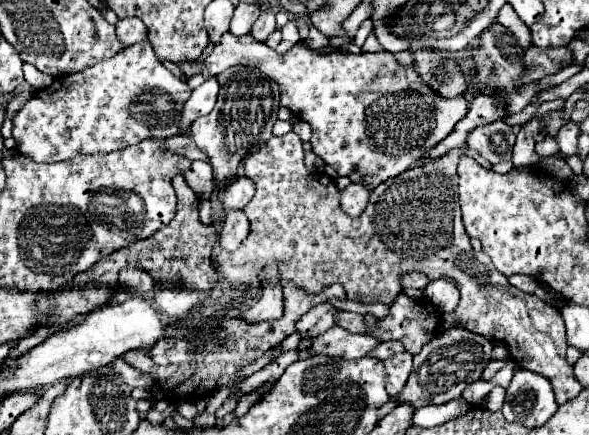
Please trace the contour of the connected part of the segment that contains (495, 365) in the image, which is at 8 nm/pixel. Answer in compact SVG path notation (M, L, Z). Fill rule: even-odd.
M491 358L491 362L485 366L485 372L483 372L483 378L485 380L491 380L503 366L505 366L505 362L507 362L507 358L501 358L501 360L497 360L497 358Z

